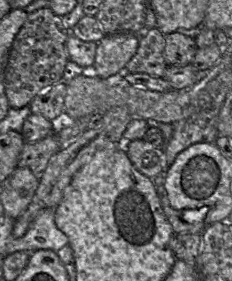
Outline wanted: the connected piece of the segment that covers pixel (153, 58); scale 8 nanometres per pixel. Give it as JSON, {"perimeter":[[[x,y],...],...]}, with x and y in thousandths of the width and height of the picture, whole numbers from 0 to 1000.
{"perimeter":[[[677,100],[629,103],[603,125],[582,196],[539,235],[539,256],[625,260],[703,278],[724,238],[707,206],[711,125]]]}

